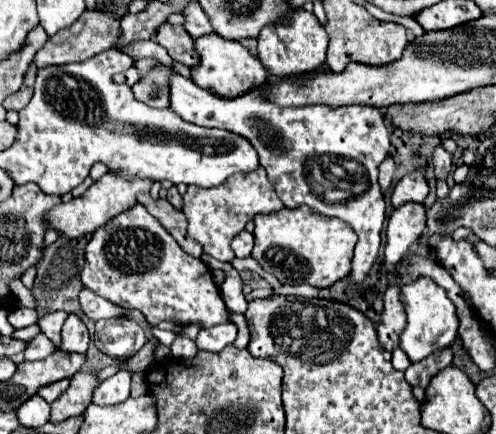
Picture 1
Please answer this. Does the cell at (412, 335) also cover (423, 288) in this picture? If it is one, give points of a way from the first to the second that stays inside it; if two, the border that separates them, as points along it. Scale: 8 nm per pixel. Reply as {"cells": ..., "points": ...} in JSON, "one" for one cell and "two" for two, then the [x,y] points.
{"cells":"one","points":[[422,312]]}

